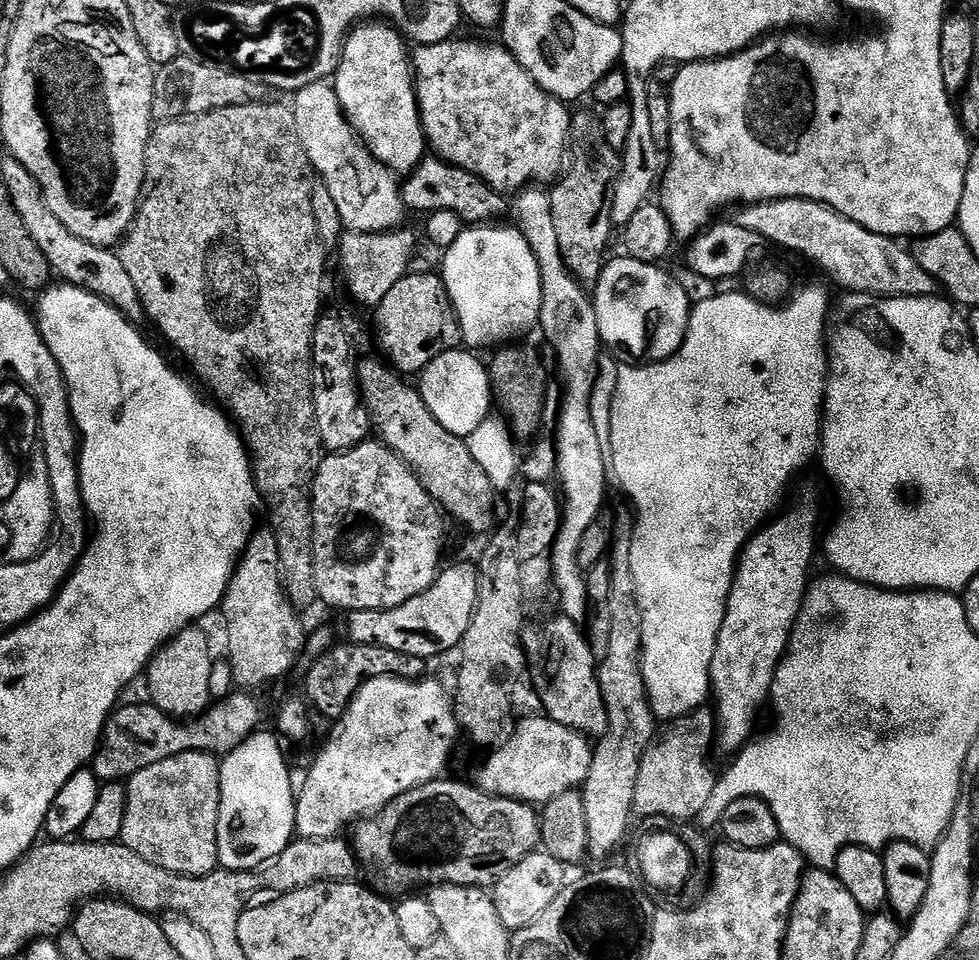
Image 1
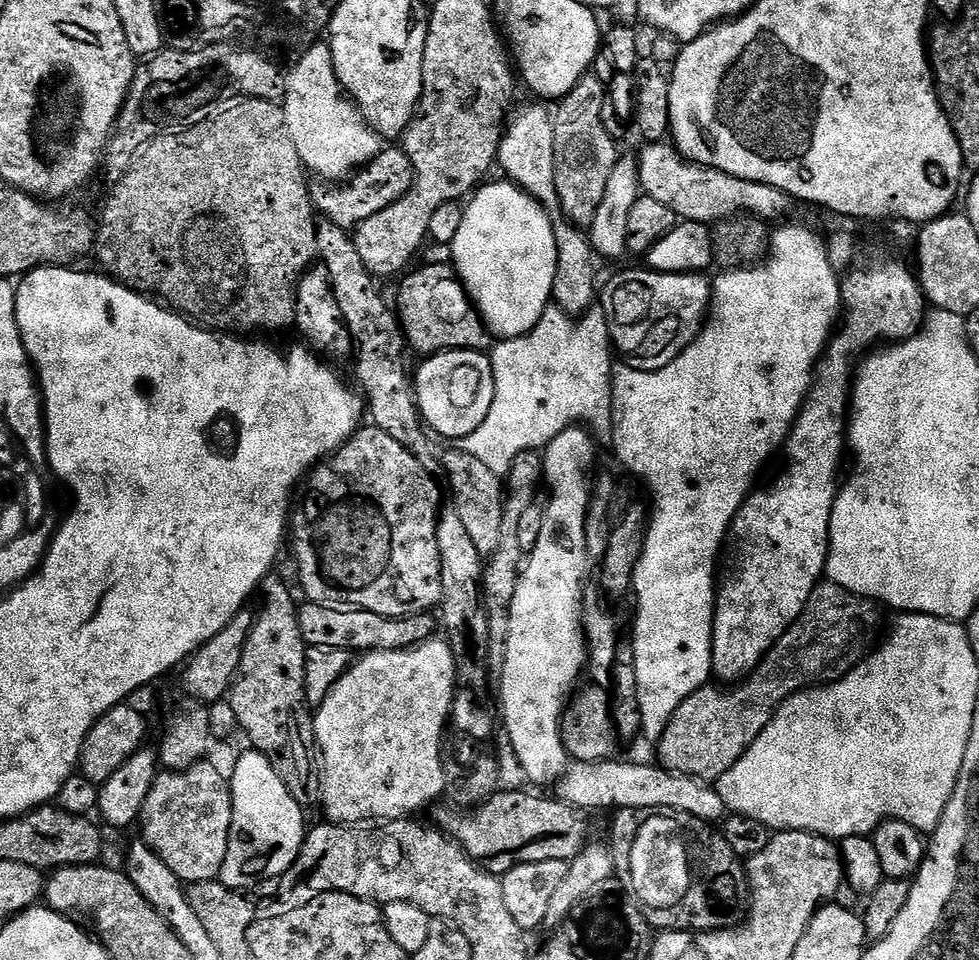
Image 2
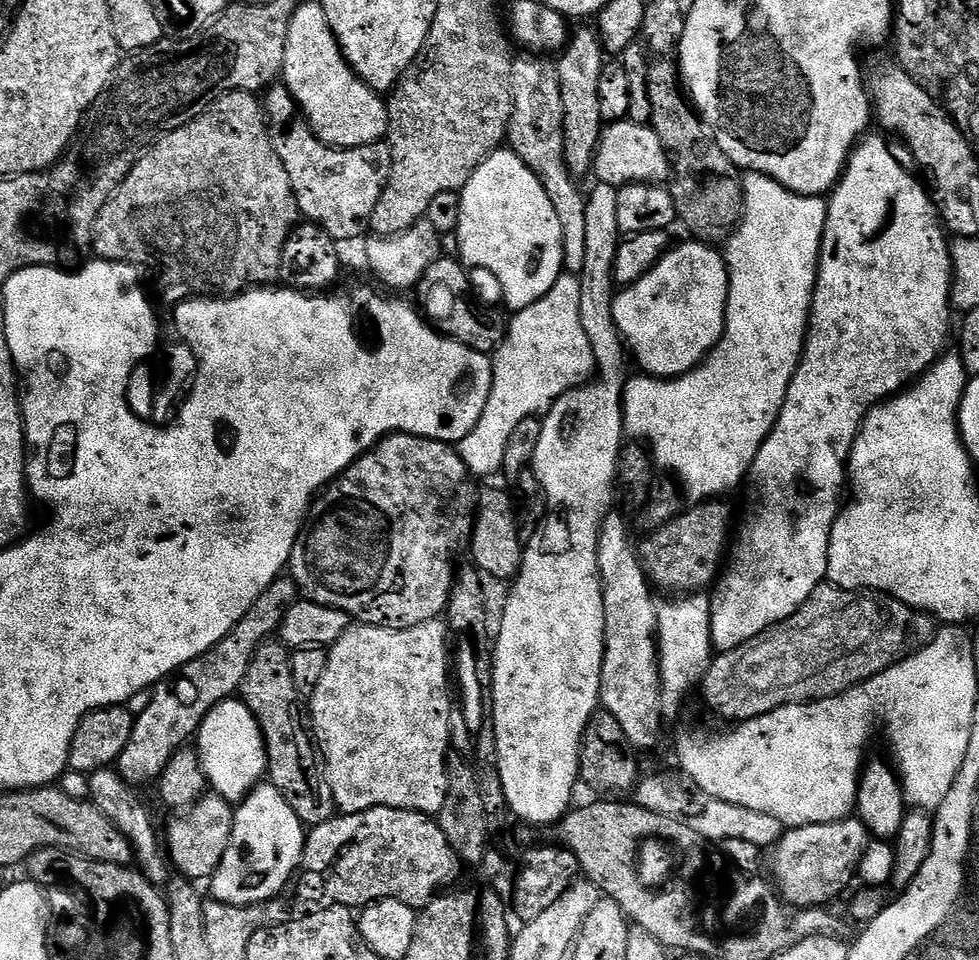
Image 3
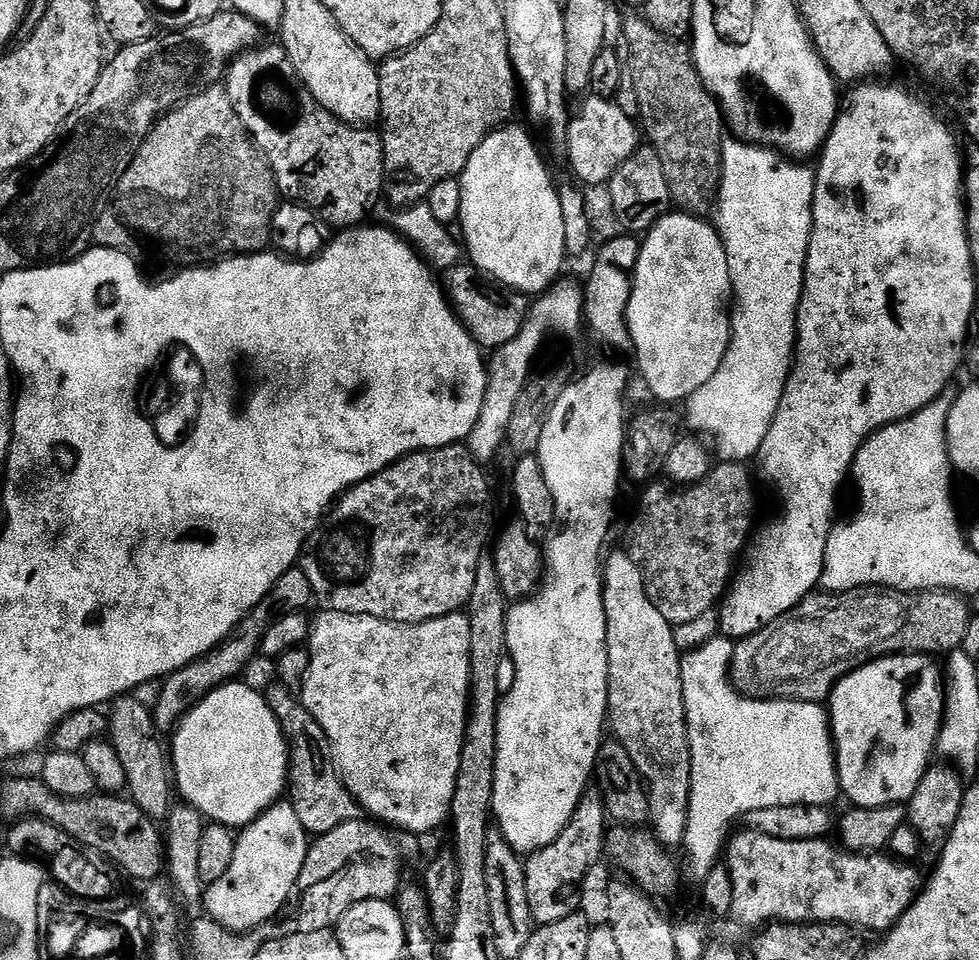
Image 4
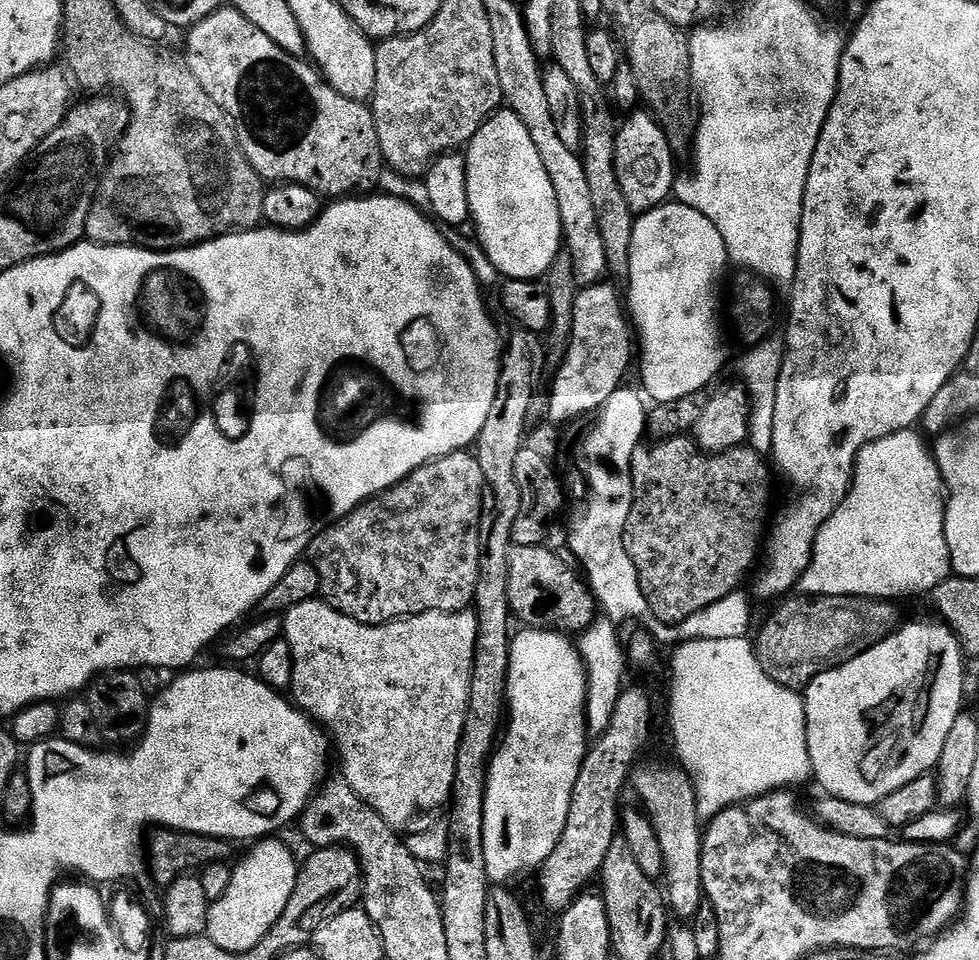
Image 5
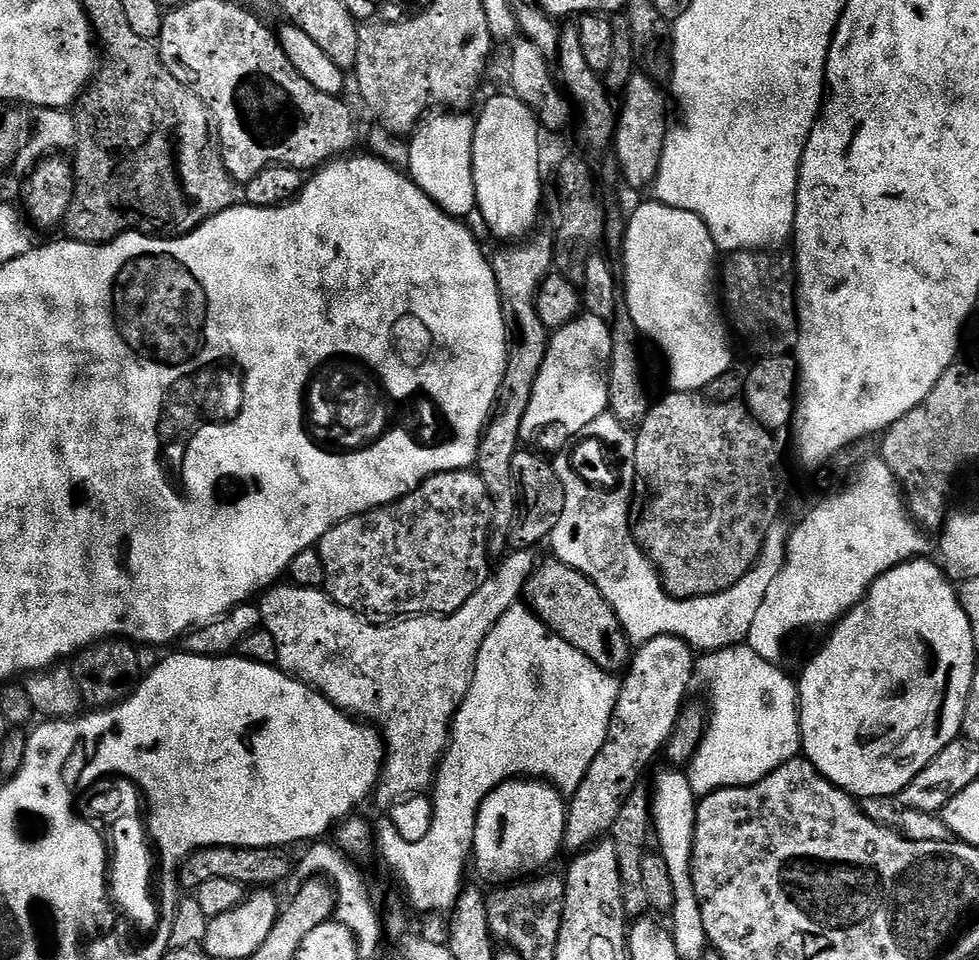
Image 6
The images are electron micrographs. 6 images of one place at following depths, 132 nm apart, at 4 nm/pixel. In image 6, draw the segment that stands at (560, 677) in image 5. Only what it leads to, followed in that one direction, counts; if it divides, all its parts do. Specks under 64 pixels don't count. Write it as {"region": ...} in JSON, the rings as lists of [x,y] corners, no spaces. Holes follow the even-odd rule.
{"region":[[[531,778],[500,784],[483,800],[475,822],[474,868],[476,864],[479,876],[490,886],[502,886],[545,869],[542,867],[563,849],[566,820],[565,799],[551,785]]]}

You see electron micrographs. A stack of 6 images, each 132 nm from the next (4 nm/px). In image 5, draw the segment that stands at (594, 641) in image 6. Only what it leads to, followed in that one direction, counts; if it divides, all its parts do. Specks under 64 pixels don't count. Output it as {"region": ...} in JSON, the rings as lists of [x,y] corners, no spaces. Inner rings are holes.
{"region":[[[544,544],[513,547],[508,593],[512,615],[521,625],[565,634],[583,634],[592,627],[598,617],[596,598],[585,577],[569,564]]]}

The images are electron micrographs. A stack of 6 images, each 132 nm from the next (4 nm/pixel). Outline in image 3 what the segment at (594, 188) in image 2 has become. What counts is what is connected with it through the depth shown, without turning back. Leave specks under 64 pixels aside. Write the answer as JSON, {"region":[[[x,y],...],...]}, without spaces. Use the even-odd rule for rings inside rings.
{"region":[[[595,27],[580,28],[571,33],[566,47],[559,53],[556,73],[562,90],[564,115],[564,161],[573,176],[583,178],[593,171],[596,148],[600,144],[602,117],[598,102],[598,82],[604,73],[606,53],[600,45],[600,35]]]}

